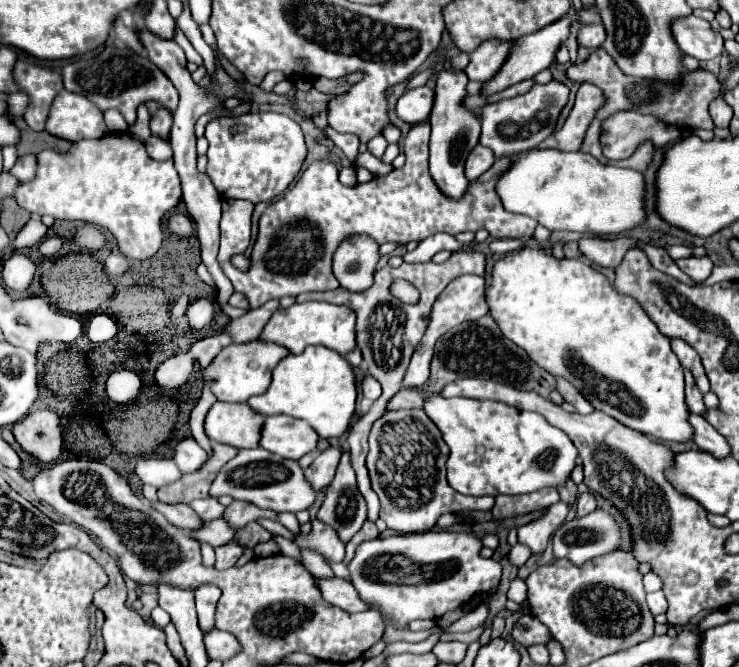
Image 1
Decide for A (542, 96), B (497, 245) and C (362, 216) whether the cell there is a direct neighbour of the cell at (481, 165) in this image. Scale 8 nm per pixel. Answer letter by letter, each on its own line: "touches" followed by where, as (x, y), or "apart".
A: touches (488, 147)
B: apart
C: touches (485, 171)

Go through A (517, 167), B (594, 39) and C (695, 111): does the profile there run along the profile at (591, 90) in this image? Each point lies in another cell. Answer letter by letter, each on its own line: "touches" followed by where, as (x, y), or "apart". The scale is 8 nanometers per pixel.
A: touches (559, 149)
B: apart
C: touches (597, 111)

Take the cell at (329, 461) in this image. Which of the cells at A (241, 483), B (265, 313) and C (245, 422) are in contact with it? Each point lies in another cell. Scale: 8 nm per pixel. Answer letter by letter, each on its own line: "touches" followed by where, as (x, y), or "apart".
A: touches (308, 482)
B: apart
C: apart

